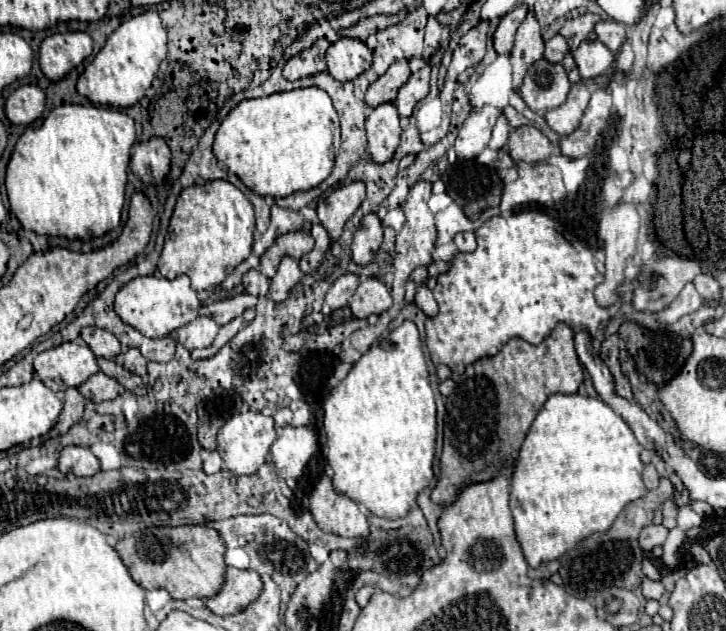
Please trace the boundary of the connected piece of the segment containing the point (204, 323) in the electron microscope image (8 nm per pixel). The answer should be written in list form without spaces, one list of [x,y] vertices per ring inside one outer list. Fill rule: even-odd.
[[[198,316],[196,320],[180,326],[178,332],[178,342],[182,342],[186,346],[186,350],[194,350],[194,348],[206,348],[212,344],[212,340],[216,338],[220,326],[208,318],[208,316]]]

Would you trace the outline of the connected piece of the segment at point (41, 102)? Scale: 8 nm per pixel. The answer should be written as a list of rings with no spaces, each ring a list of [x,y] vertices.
[[[36,84],[16,88],[4,104],[4,112],[12,124],[30,124],[42,116],[46,106],[44,92]]]

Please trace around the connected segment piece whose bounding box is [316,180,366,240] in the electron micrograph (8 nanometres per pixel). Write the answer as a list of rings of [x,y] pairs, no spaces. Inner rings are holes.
[[[356,180],[332,190],[324,200],[318,202],[318,220],[328,230],[332,240],[338,240],[346,220],[356,212],[360,202],[364,200],[366,186],[364,182]]]

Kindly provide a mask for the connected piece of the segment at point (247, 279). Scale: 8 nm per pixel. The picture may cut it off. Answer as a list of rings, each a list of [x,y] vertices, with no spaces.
[[[248,270],[242,278],[242,284],[244,284],[248,294],[254,294],[254,296],[268,294],[268,278],[264,274],[260,274],[258,270]]]

